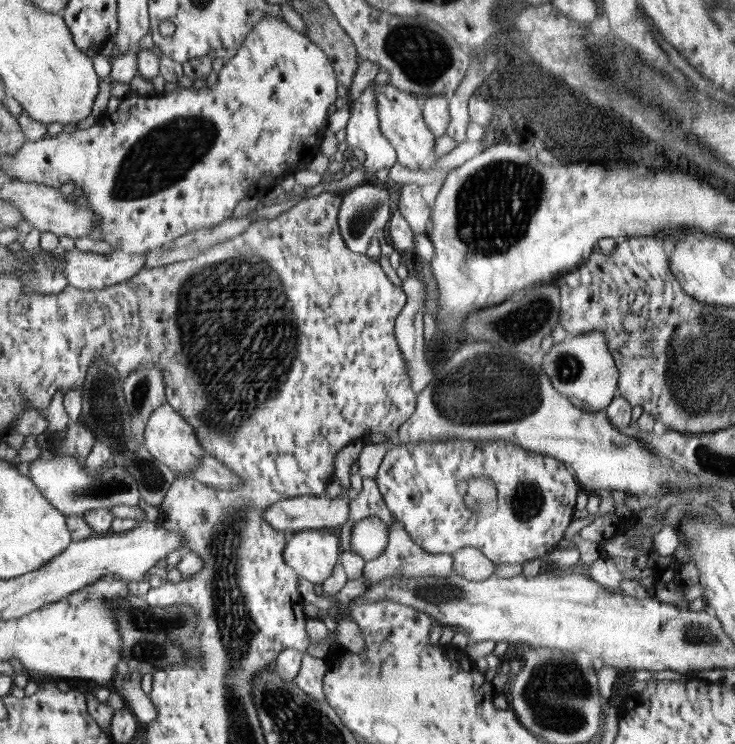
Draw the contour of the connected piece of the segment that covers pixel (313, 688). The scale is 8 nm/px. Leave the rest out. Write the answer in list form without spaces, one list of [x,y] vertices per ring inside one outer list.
[[[304,653],[301,668],[293,682],[306,694],[320,701],[325,701],[323,679],[328,670],[325,659]]]

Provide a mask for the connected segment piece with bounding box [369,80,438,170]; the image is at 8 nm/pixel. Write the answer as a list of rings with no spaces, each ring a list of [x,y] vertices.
[[[376,80],[369,87],[374,90],[374,96],[376,96],[380,130],[395,148],[397,161],[410,170],[428,170],[430,166],[434,166],[438,160],[438,156],[434,154],[436,138],[424,122],[423,108],[420,108],[418,100],[412,94],[402,94],[397,87],[378,84]]]

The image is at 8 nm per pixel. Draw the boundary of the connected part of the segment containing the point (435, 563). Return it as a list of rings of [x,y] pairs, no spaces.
[[[396,518],[388,526],[388,531],[388,544],[383,554],[365,563],[364,569],[362,570],[362,577],[365,579],[364,584],[367,588],[370,588],[374,584],[384,582],[386,578],[422,578],[430,576],[445,578],[455,575],[454,558],[452,558],[452,555],[424,551],[422,547],[418,547],[418,545],[412,542],[412,539],[406,533],[404,525],[396,520]]]

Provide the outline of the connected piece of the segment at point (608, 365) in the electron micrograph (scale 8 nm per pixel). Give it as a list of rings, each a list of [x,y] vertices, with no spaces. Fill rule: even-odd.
[[[600,331],[572,336],[570,334],[550,348],[543,356],[542,366],[549,379],[558,391],[566,397],[574,396],[584,400],[597,411],[605,408],[613,401],[616,394],[616,382],[619,381],[620,370],[616,368],[616,360],[609,350],[607,336]]]

